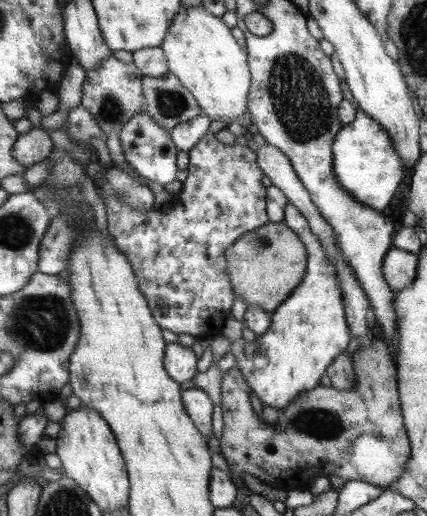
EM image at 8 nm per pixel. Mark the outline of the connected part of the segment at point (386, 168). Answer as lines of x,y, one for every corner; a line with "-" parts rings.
356,111
354,119
350,123
343,124
336,133
331,149
333,173
339,185
357,203
374,208
376,211
388,211
390,199
396,195
404,179
404,173
402,173
403,161
384,127
363,111

